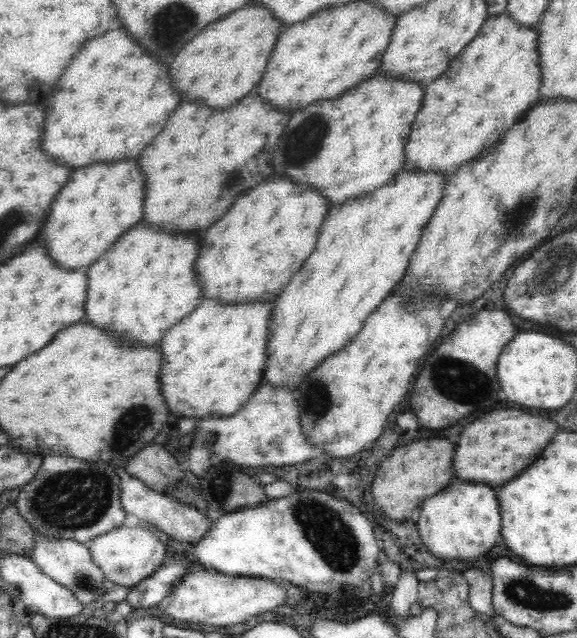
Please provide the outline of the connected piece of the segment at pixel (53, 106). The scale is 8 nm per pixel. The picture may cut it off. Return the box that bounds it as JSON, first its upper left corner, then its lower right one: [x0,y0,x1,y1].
[44,27,180,167]

